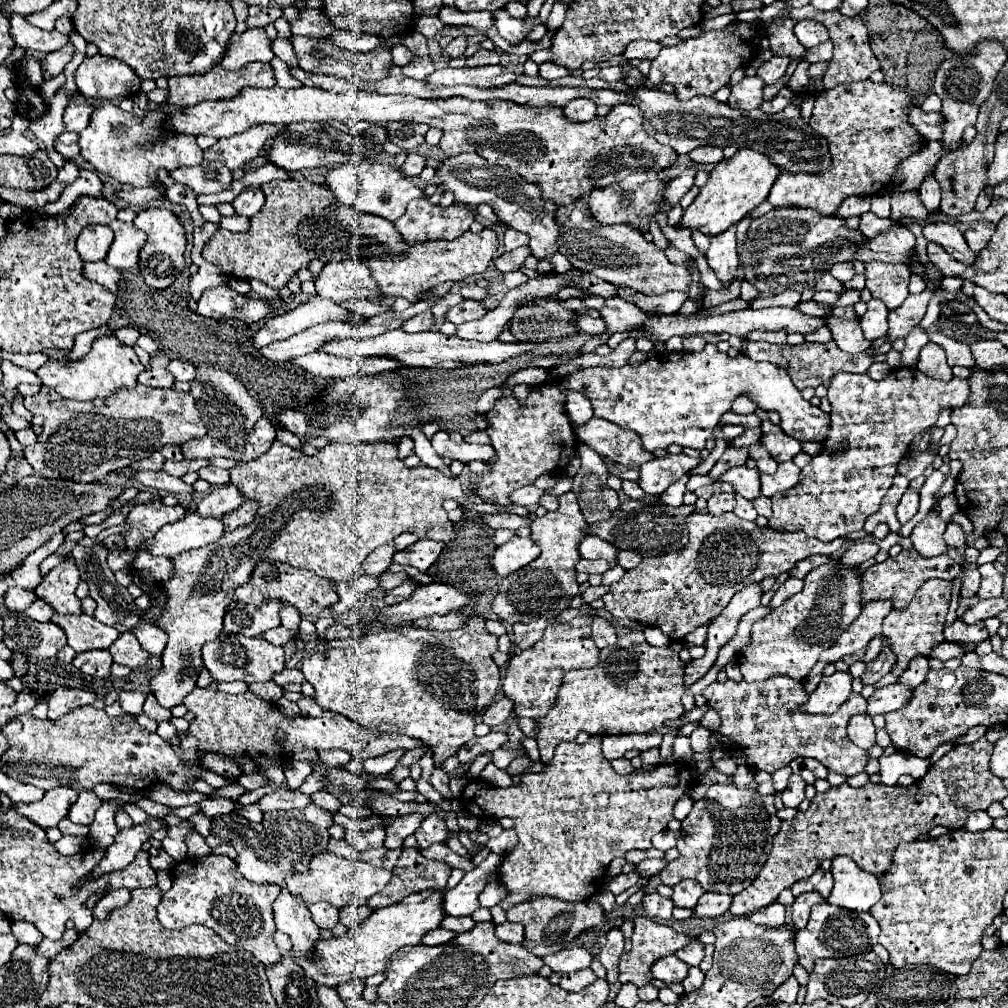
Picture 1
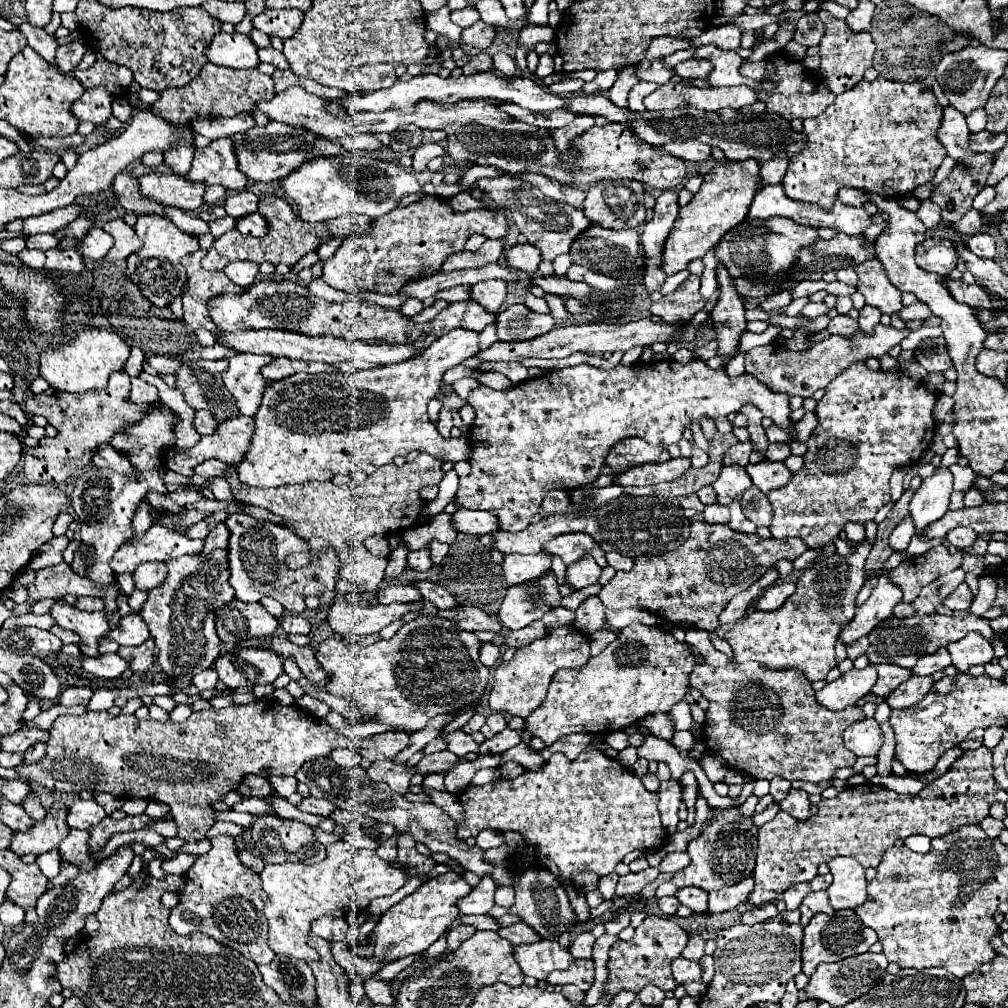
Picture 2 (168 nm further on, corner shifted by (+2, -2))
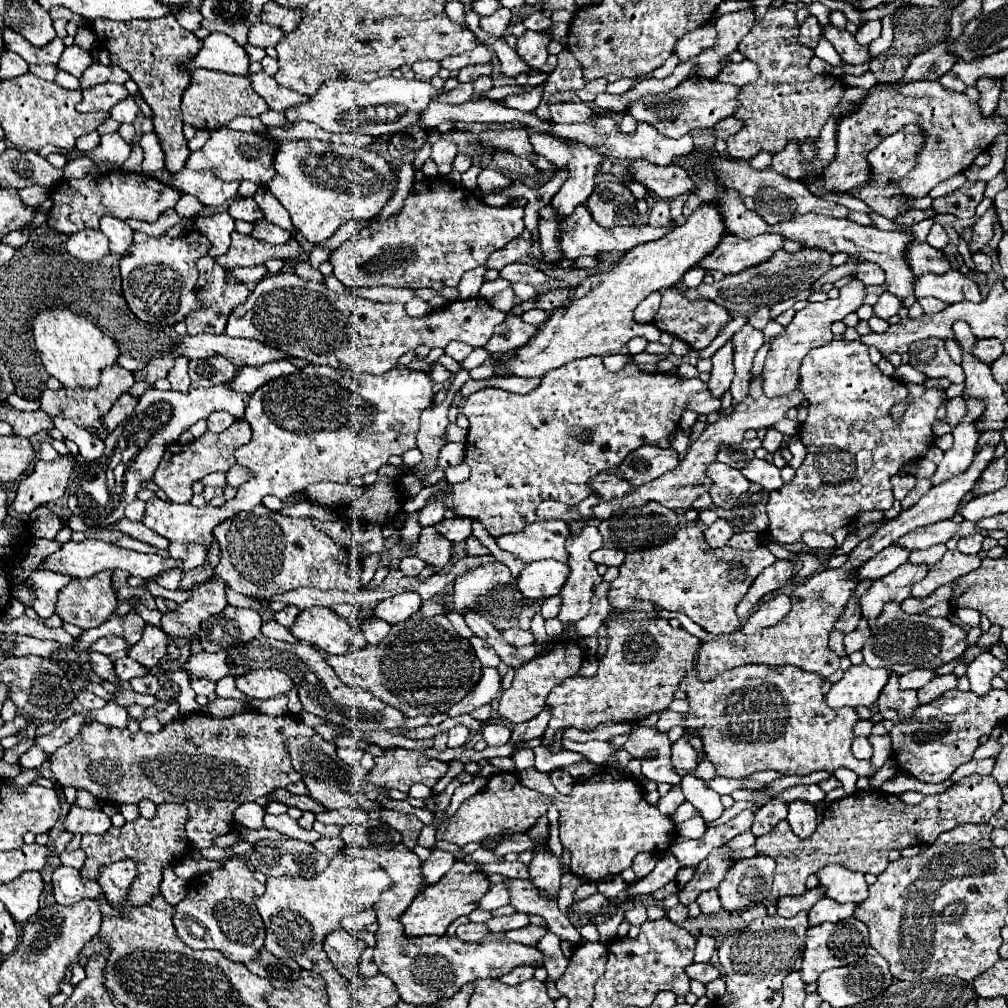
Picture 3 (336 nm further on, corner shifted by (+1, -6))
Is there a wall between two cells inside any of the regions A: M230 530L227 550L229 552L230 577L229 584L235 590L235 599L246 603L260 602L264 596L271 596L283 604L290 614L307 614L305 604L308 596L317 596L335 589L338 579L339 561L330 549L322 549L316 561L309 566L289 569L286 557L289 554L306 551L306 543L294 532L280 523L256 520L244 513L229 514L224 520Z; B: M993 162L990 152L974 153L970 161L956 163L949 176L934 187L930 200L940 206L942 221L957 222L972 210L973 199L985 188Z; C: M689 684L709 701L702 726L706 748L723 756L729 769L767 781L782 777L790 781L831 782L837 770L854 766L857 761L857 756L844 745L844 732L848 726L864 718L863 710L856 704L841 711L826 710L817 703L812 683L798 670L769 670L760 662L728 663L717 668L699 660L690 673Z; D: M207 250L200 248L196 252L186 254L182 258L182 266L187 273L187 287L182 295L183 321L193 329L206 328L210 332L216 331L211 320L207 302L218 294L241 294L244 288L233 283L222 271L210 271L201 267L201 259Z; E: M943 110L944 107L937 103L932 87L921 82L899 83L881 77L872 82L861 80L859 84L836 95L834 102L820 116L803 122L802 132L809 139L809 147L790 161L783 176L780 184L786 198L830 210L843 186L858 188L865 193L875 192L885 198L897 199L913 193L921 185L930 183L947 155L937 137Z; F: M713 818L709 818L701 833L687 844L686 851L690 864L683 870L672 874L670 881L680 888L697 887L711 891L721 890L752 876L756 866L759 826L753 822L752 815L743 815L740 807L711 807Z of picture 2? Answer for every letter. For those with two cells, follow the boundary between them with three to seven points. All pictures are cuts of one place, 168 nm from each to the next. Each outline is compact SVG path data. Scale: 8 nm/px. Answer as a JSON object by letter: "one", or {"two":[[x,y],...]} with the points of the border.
{"A":"one","B":"one","C":"one","D":"one","E":"one","F":"one"}

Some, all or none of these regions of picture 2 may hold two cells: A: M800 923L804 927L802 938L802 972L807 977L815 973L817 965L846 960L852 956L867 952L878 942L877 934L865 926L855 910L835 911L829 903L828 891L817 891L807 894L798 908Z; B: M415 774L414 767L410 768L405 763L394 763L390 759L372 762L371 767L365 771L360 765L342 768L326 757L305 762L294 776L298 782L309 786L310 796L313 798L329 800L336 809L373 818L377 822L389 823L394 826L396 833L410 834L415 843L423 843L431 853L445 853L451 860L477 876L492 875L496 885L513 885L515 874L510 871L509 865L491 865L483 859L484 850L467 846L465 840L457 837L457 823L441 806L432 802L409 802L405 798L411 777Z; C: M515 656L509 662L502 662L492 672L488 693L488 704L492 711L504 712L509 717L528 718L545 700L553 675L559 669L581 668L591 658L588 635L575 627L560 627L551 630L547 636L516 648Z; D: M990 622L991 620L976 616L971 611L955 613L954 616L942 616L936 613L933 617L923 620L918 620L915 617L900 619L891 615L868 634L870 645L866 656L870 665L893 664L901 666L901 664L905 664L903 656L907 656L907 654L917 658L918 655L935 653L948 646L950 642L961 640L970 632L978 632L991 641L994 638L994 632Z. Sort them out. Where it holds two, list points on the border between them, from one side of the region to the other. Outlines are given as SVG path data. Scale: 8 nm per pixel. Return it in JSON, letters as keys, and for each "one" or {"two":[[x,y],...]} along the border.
{"A":{"two":[[835,912],[826,913],[819,911],[804,927]]},"B":{"two":[[366,771],[365,773],[374,781],[383,781],[396,793],[404,795]]},"C":"one","D":"one"}

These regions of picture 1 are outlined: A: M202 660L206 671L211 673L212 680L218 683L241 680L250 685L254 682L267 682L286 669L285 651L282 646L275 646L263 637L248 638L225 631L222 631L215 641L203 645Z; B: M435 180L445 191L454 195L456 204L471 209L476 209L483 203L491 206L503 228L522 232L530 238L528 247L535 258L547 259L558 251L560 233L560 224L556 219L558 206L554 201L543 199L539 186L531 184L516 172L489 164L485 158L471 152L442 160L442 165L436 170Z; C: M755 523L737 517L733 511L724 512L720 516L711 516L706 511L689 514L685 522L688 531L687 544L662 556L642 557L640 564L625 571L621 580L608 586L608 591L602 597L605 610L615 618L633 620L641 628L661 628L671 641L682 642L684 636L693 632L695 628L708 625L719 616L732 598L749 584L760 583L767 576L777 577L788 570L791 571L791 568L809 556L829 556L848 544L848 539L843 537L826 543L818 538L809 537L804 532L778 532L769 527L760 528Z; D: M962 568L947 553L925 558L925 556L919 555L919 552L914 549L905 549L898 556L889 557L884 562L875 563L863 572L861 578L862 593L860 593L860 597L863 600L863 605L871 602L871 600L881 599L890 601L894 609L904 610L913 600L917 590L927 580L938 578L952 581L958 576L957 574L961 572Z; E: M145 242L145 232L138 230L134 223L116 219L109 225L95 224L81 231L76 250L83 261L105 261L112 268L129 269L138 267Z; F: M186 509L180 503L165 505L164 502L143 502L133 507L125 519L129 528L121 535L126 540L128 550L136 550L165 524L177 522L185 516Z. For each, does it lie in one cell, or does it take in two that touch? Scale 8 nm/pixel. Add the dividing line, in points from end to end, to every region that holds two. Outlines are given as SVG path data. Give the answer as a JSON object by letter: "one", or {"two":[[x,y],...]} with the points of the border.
{"A":"one","B":"one","C":"one","D":"one","E":{"two":[[108,225],[113,233],[113,239],[104,258],[105,260]]},"F":"one"}

